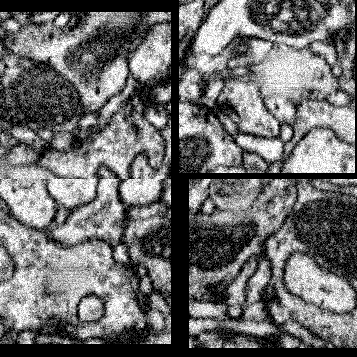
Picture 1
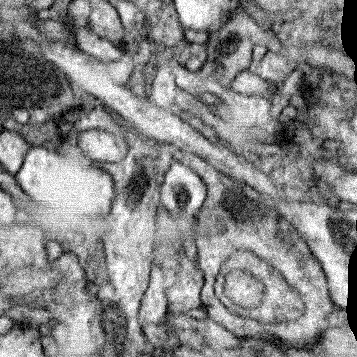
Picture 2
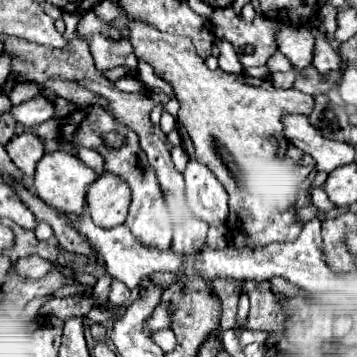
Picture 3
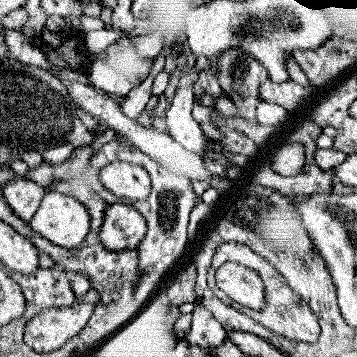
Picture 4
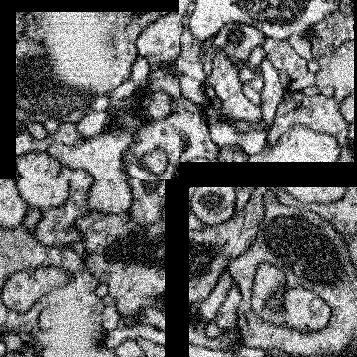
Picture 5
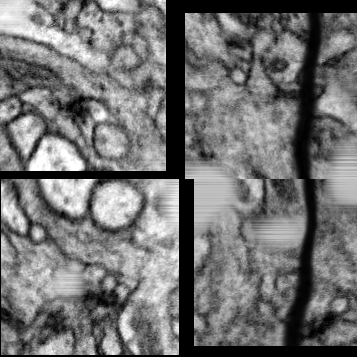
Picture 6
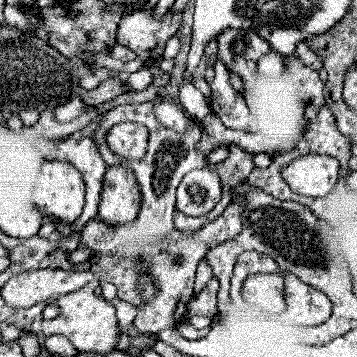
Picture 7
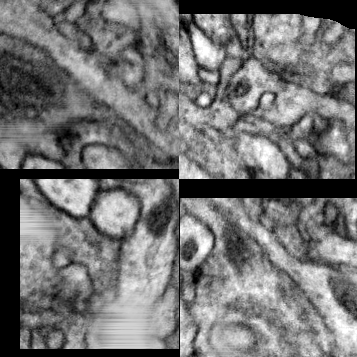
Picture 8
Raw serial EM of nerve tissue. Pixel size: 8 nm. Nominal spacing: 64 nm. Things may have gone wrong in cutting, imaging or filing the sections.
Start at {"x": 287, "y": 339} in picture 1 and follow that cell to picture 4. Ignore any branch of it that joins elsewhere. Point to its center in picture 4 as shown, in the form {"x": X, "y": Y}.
{"x": 228, "y": 355}

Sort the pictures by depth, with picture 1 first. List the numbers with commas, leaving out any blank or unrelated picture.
1, 5, 7, 4, 2, 8, 6, 3

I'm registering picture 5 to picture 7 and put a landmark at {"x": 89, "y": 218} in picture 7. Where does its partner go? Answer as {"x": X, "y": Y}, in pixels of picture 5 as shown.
{"x": 74, "y": 207}

